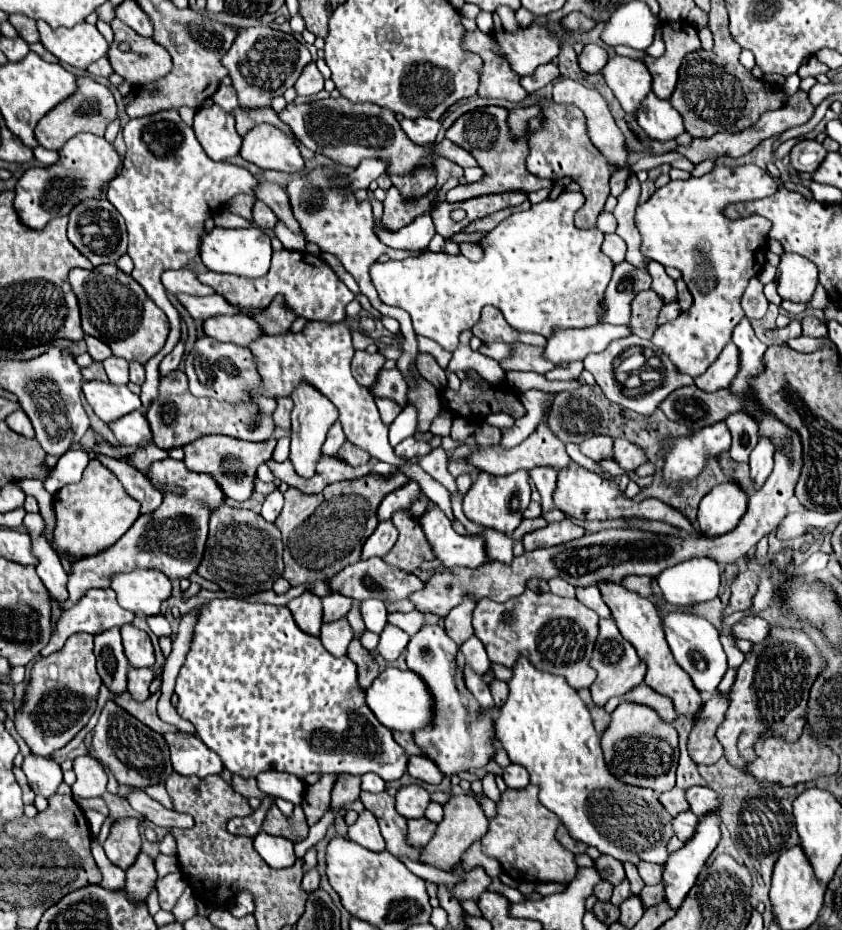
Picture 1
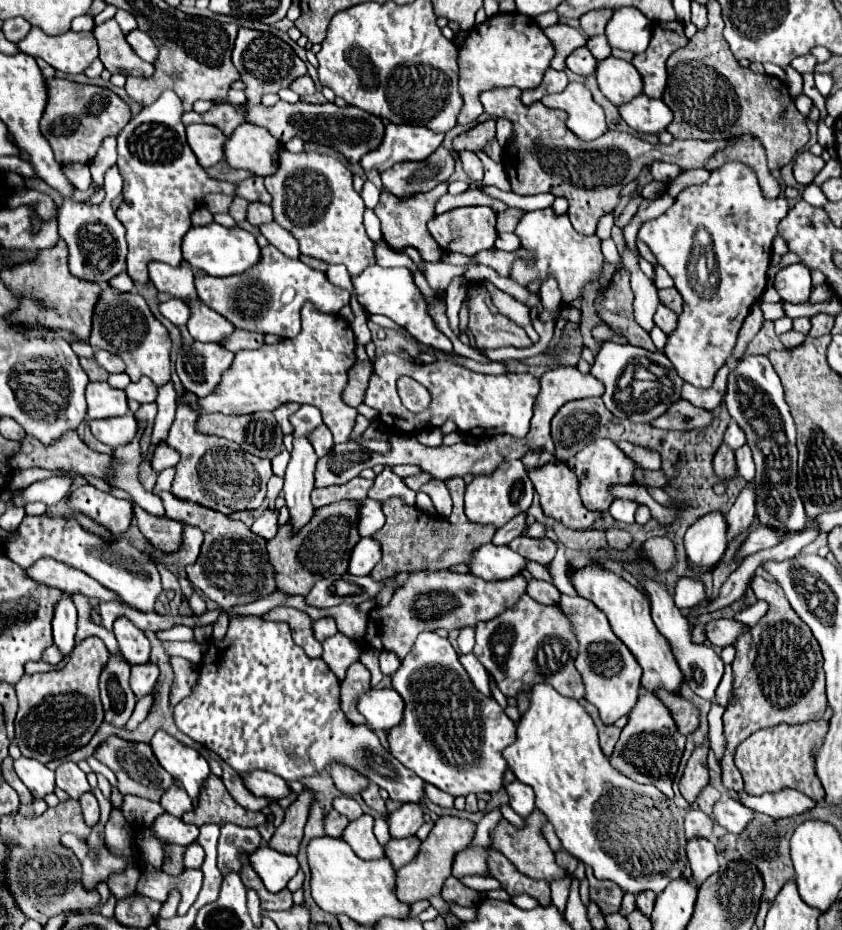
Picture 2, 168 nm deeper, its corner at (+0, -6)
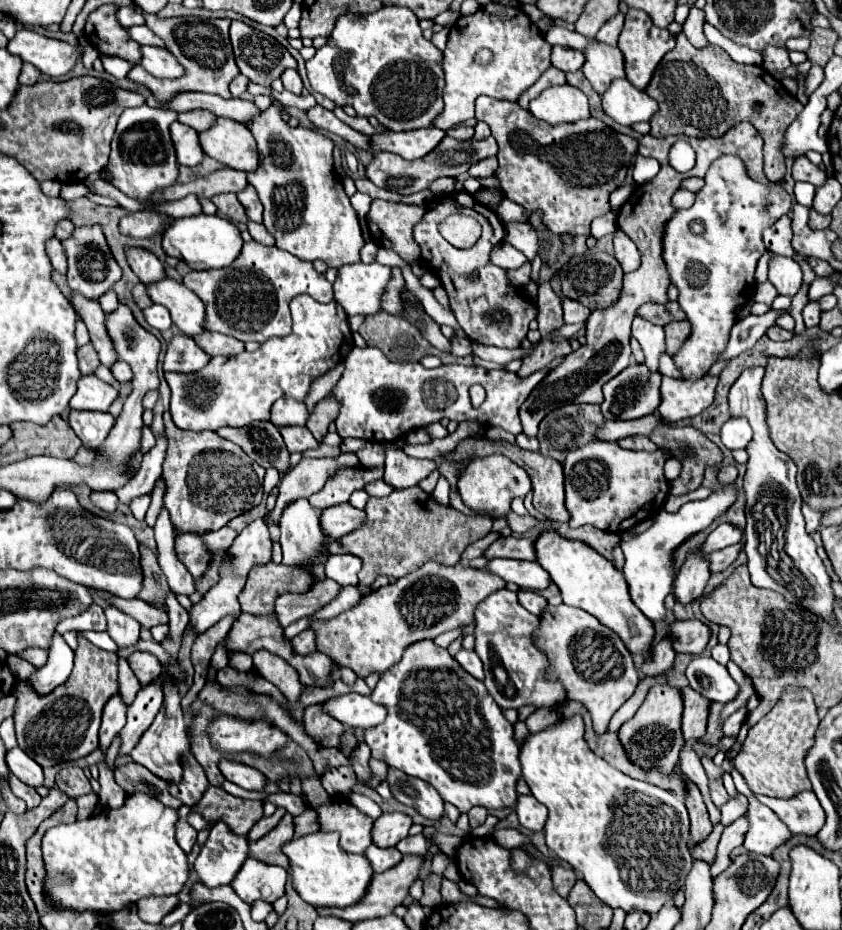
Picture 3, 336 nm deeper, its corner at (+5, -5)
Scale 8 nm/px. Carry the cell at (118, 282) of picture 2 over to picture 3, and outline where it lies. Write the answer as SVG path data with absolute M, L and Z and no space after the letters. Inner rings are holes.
M114 290L106 292L98 302L100 302L100 306L104 308L104 312L106 312L106 314L110 314L110 312L114 312L114 308L118 308L118 298L116 298Z

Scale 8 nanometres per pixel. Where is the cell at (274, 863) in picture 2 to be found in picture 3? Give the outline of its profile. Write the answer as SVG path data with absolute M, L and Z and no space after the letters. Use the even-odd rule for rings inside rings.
M248 858L230 886L246 904L254 904L256 900L276 902L280 896L284 896L286 880L288 874L284 868Z

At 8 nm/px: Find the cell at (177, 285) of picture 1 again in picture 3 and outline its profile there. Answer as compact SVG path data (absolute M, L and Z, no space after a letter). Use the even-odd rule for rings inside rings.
M124 246L124 254L126 254L126 260L132 272L140 278L140 282L152 284L156 280L166 278L162 262L150 250L136 248L136 246Z

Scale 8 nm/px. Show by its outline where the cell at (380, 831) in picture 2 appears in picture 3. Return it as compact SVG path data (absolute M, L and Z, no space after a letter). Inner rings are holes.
M351 793L349 795L349 802L373 820L376 820L382 814L381 808L373 800L364 795Z

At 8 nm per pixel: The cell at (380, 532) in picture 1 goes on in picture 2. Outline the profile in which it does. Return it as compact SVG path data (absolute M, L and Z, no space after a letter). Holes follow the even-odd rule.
M363 537L351 553L349 573L351 575L369 575L371 569L381 561L381 555L383 555L383 551L379 551L379 541L375 541L373 537Z

